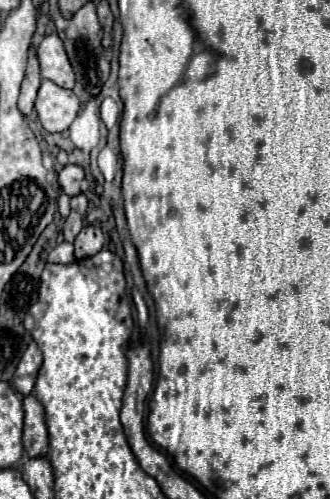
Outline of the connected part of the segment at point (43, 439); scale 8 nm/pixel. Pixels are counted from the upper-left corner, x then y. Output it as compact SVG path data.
M35 396L23 398L25 410L25 428L23 428L23 446L29 458L47 456L49 450L49 434L43 420L43 406Z

